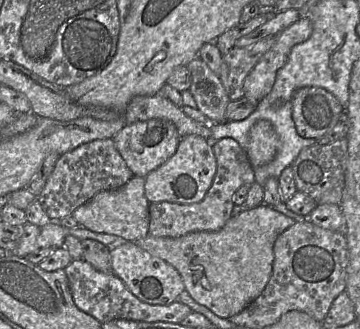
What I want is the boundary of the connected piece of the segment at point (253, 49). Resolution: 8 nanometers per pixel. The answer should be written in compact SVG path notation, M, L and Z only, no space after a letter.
M267 37L248 47L234 47L223 55L219 78L232 101L243 98L244 80L275 40Z

